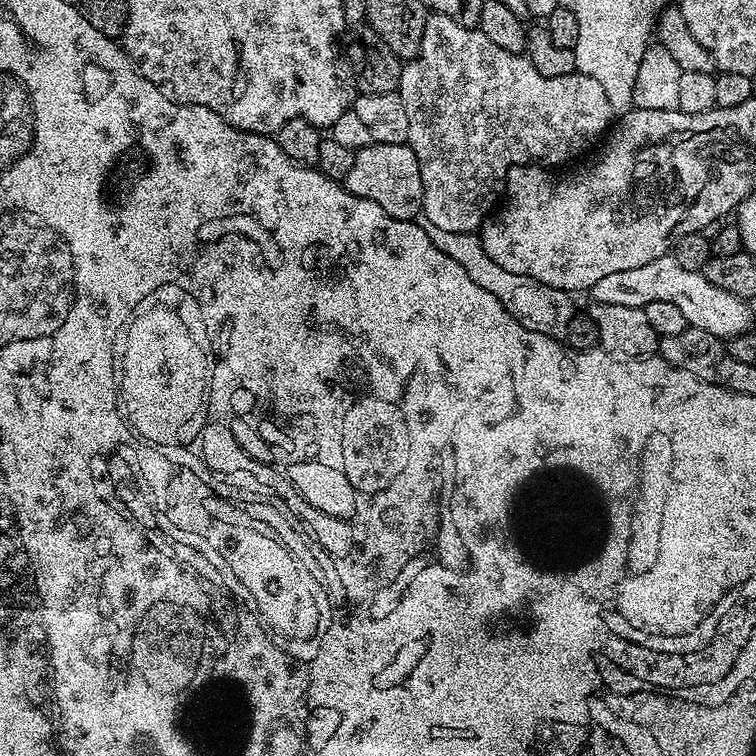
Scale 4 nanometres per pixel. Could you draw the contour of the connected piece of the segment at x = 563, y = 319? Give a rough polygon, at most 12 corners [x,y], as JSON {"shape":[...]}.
{"shape":[[424,224],[430,242],[526,330],[563,337],[573,297],[502,270],[476,232]]}

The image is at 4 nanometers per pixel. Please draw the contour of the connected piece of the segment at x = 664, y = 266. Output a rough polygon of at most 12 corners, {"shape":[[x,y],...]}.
{"shape":[[672,254],[606,274],[597,304],[671,302],[721,338],[753,327],[749,301]]}

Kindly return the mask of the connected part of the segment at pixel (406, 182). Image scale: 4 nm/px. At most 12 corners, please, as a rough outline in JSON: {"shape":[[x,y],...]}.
{"shape":[[407,143],[355,149],[348,193],[415,221],[422,170]]}

